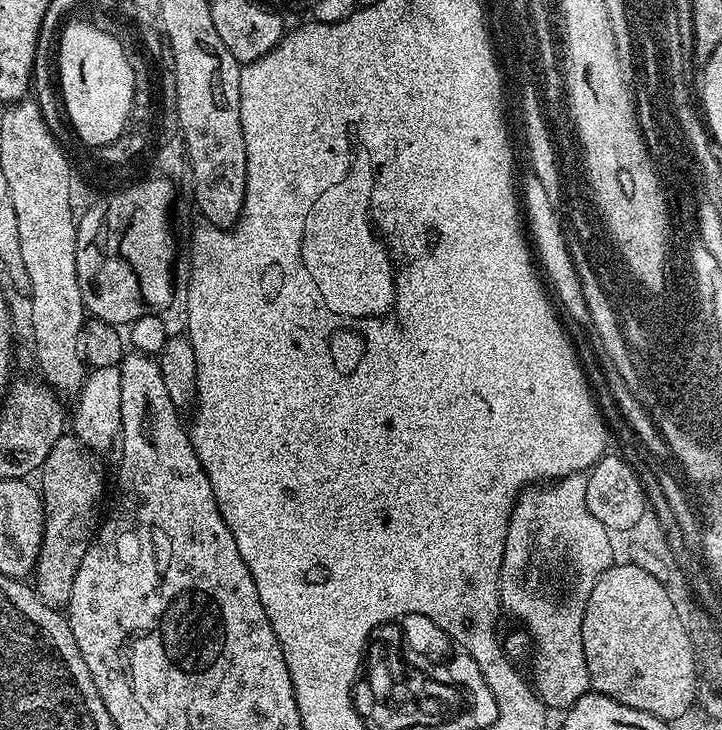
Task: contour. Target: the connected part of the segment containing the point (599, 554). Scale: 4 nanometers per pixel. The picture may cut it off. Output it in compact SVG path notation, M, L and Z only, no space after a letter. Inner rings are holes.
M587 475L565 476L562 480L532 486L520 493L512 508L512 518L508 523L504 564L500 567L498 585L499 599L522 623L528 627L532 640L536 643L536 680L534 686L540 701L549 710L567 710L589 691L590 681L585 670L586 658L581 653L582 618L586 614L586 602L594 582L614 563L614 536L586 506ZM576 657L576 668L545 668L552 664L562 664L567 658Z

